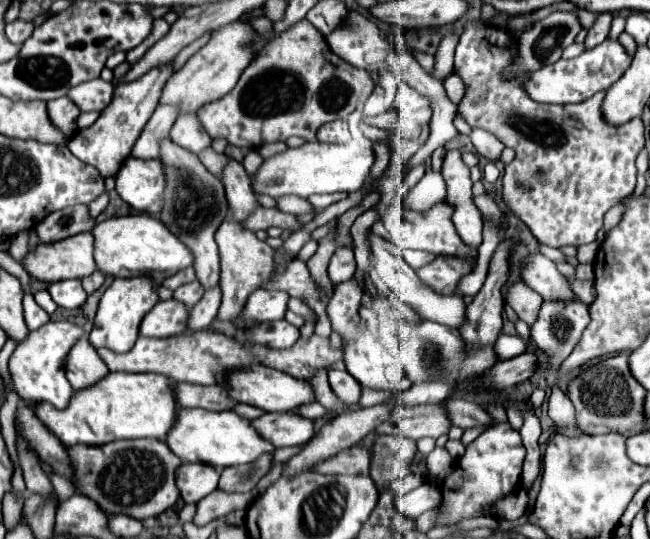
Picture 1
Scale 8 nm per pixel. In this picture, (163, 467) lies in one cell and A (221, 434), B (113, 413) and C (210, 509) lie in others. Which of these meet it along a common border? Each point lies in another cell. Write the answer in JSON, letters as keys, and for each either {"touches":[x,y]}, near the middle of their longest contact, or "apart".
{"A":{"touches":[173,452]},"B":{"touches":[117,440]},"C":"apart"}

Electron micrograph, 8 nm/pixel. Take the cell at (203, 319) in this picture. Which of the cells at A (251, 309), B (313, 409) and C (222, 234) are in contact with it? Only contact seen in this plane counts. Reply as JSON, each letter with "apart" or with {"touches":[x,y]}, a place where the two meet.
{"A":"apart","B":"apart","C":{"touches":[220,301]}}

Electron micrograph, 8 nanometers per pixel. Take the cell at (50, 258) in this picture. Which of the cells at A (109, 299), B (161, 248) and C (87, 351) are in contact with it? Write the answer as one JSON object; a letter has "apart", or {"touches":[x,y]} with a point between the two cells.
{"A":"apart","B":{"touches":[93,250]},"C":"apart"}

